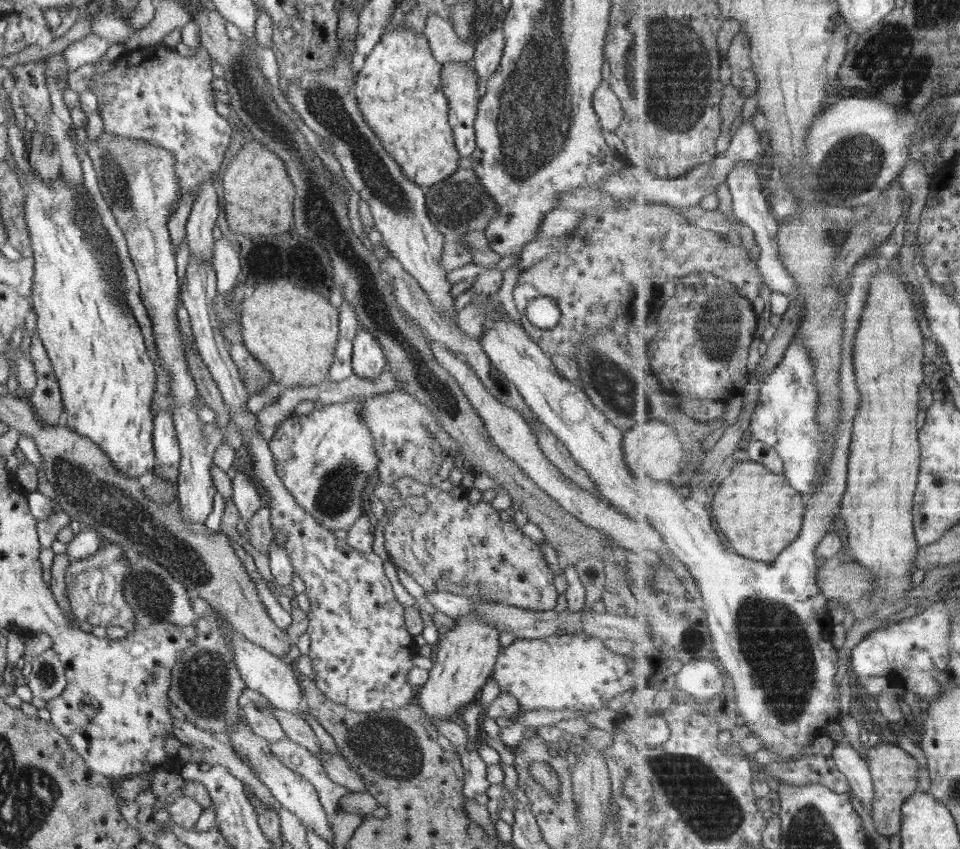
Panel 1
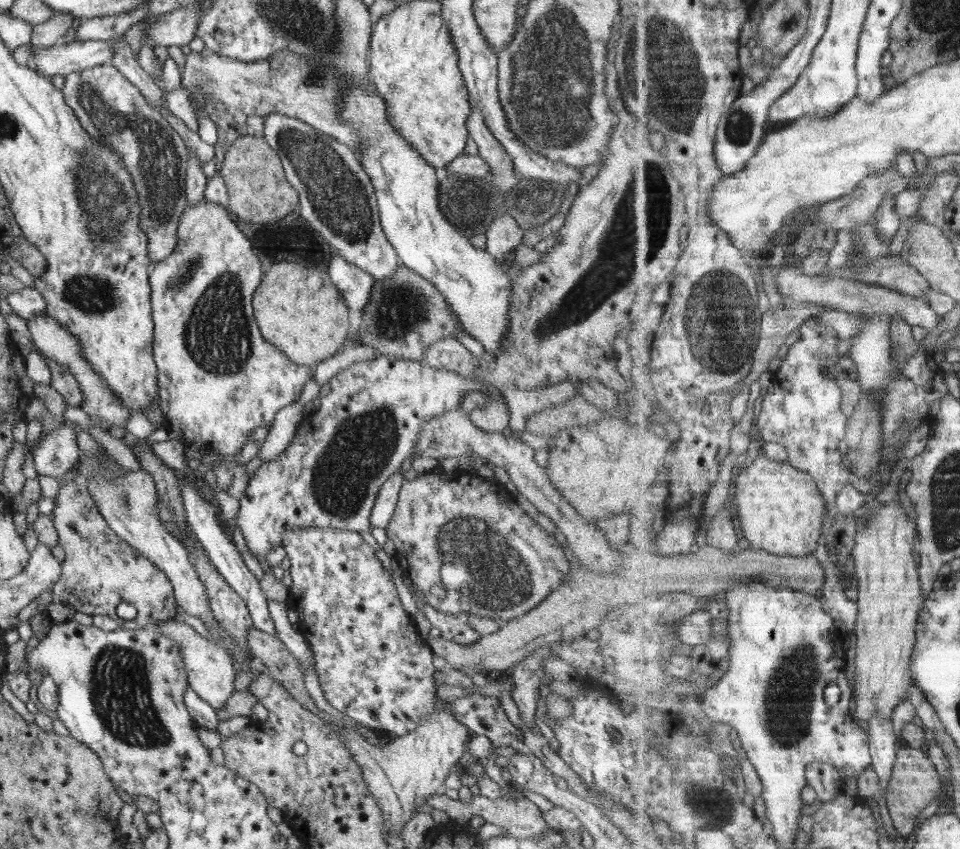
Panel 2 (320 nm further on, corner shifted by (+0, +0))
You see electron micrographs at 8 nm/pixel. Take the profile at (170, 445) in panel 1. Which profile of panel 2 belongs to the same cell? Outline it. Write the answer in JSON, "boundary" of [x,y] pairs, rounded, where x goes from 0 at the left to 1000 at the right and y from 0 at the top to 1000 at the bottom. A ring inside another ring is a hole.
{"boundary":[[[184,557],[184,561],[188,568],[188,578],[191,590],[190,597],[194,615],[197,616],[198,625],[209,640],[221,665],[239,689],[239,693],[253,707],[260,729],[263,730],[263,737],[268,742],[272,742],[272,744],[286,748],[288,744],[284,731],[279,722],[277,704],[270,693],[269,683],[267,683],[264,676],[255,668],[251,654],[249,654],[249,650],[245,647],[245,642],[238,635],[232,615],[227,610],[227,598],[214,590],[207,584],[205,578],[201,577],[200,565],[198,563],[188,557]]]}

